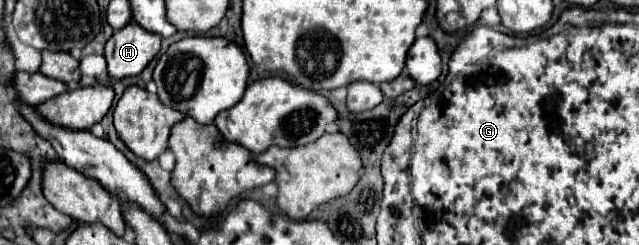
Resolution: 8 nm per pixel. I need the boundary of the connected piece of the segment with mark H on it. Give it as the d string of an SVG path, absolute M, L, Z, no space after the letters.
M134 21L114 31L104 49L110 77L122 79L140 75L142 69L158 55L160 41L162 37L158 33L150 33Z

